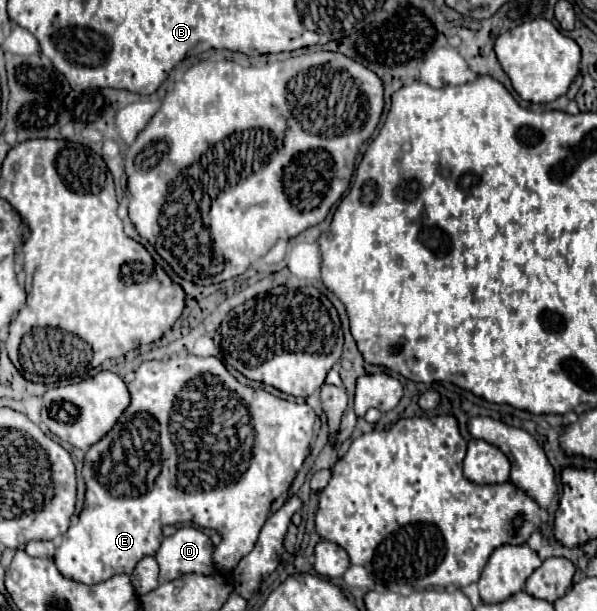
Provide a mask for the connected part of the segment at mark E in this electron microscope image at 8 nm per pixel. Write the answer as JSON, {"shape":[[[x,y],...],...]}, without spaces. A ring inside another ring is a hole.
{"shape":[[[187,354],[187,356],[173,356],[167,360],[141,362],[141,366],[135,370],[135,378],[127,384],[127,388],[131,394],[131,402],[125,408],[125,414],[121,414],[121,418],[117,420],[117,426],[113,426],[113,430],[109,430],[109,434],[105,434],[105,438],[101,438],[101,442],[95,442],[85,452],[83,472],[81,472],[85,486],[87,486],[85,506],[79,514],[79,520],[69,526],[69,530],[61,536],[61,544],[55,550],[53,560],[59,568],[59,572],[63,576],[67,576],[75,582],[83,582],[83,584],[97,584],[97,582],[109,580],[111,576],[117,576],[117,574],[131,574],[135,564],[141,558],[153,556],[159,550],[161,540],[163,540],[163,534],[161,534],[163,526],[181,524],[181,522],[195,522],[203,528],[215,528],[223,536],[223,542],[215,548],[213,562],[215,562],[217,570],[231,572],[237,566],[237,562],[253,550],[253,546],[257,542],[257,534],[269,516],[271,502],[289,490],[295,474],[301,470],[305,458],[309,456],[309,444],[313,438],[313,424],[315,424],[313,408],[303,400],[297,400],[297,402],[283,400],[283,398],[277,398],[277,396],[265,392],[263,388],[251,388],[251,386],[241,384],[235,376],[229,374],[225,364],[217,356],[199,358],[199,356]]]}

